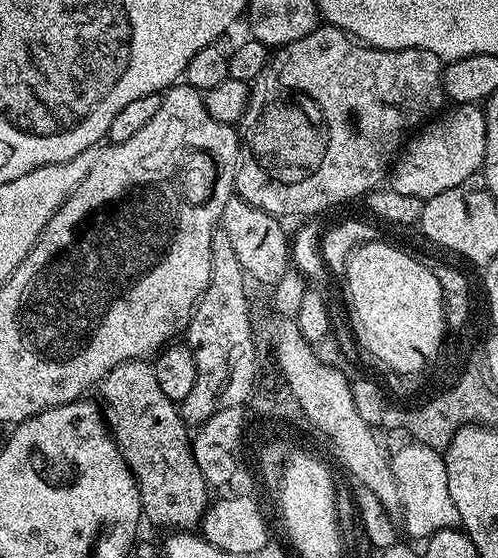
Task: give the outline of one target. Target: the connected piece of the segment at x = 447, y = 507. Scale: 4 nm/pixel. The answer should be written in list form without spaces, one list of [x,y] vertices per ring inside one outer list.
[[[417,442],[406,444],[389,459],[390,469],[400,488],[402,508],[400,518],[405,533],[407,530],[412,537],[426,540],[442,529],[457,527],[461,520],[456,502],[449,493],[447,466],[441,451]]]

